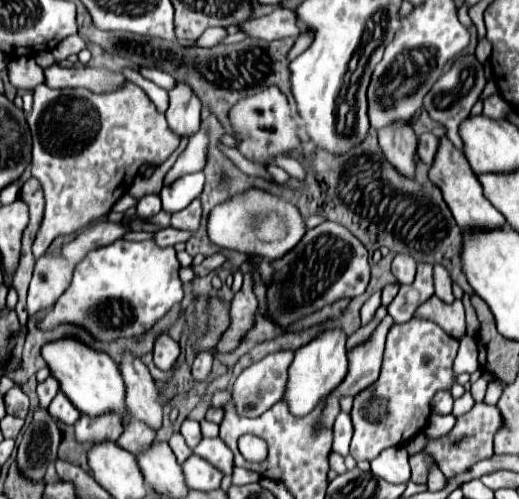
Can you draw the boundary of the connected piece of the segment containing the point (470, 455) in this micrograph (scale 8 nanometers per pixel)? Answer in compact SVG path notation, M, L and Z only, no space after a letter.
M475 403L469 413L457 417L455 427L447 435L437 437L437 439L429 437L423 451L427 451L427 455L431 455L435 459L441 473L449 479L449 477L455 477L455 475L471 469L473 463L493 455L493 435L497 433L499 427L501 427L499 409L485 405L485 403Z

